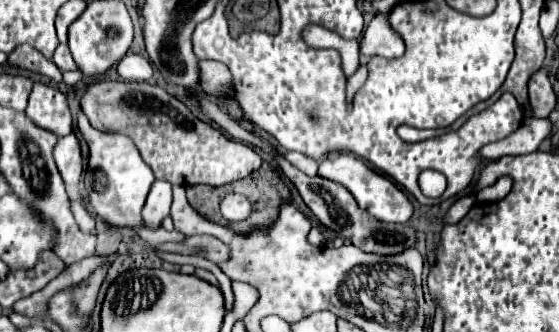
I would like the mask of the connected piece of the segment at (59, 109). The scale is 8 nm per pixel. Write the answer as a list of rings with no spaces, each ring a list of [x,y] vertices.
[[[35,82],[29,96],[27,116],[35,126],[51,130],[55,136],[67,136],[71,132],[71,112],[67,108],[67,98],[59,90]]]

